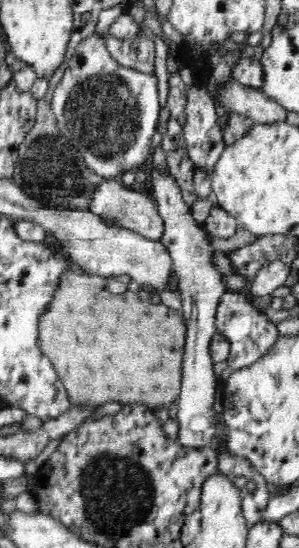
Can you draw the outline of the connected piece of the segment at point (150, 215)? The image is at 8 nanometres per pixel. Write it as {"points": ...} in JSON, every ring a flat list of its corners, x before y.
{"points":[[110,179,106,183,98,187,98,191,92,197,92,207,90,211,99,216,106,215,114,219,116,226,122,226,139,233,142,237,149,240,159,241,160,237,164,235,164,218,158,212,156,200,152,194,146,193,142,186,125,186,120,180]]}

